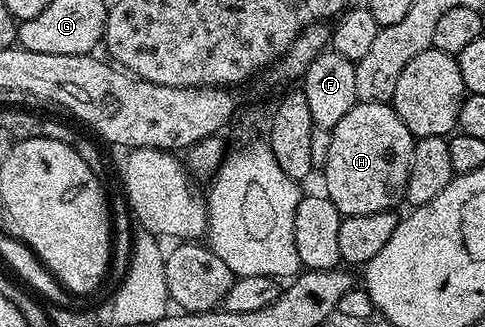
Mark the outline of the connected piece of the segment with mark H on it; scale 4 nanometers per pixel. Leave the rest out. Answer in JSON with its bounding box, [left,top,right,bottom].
[323,102,413,217]

